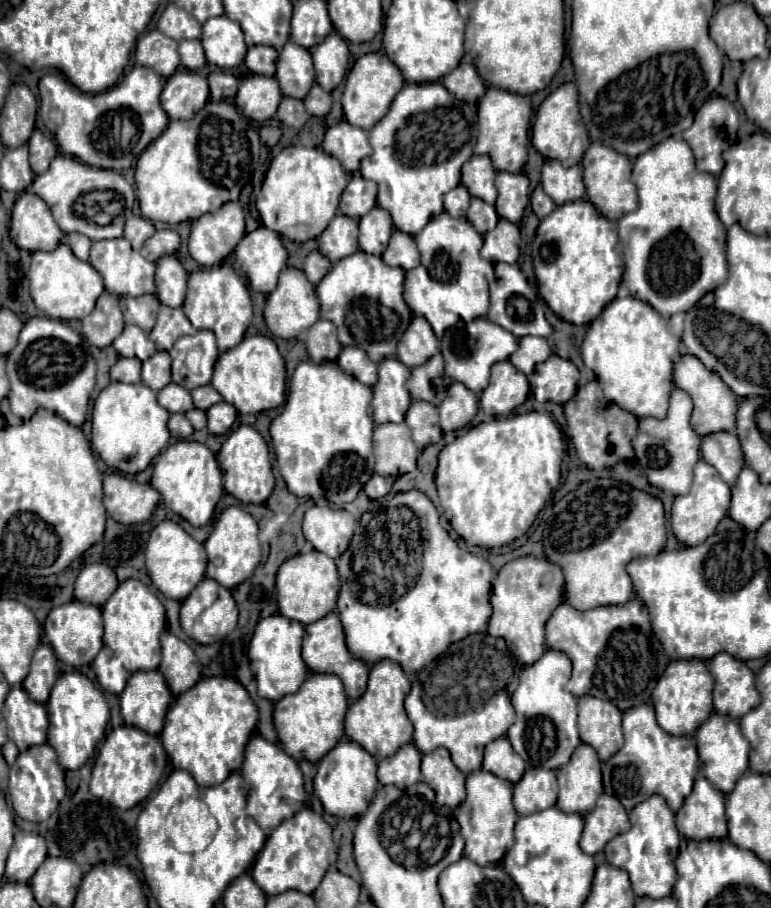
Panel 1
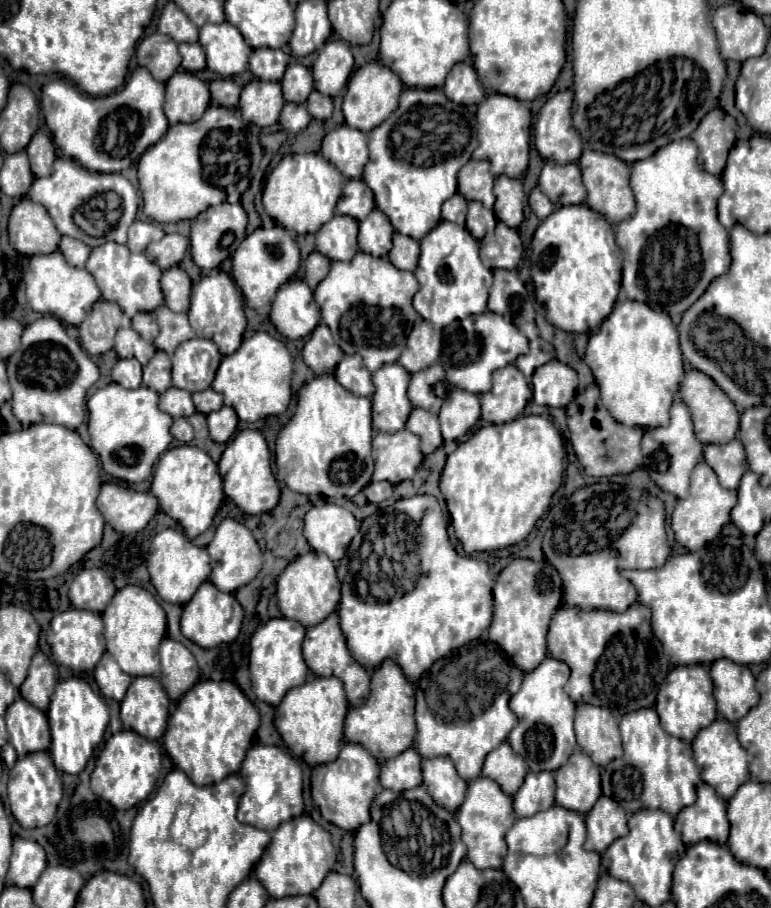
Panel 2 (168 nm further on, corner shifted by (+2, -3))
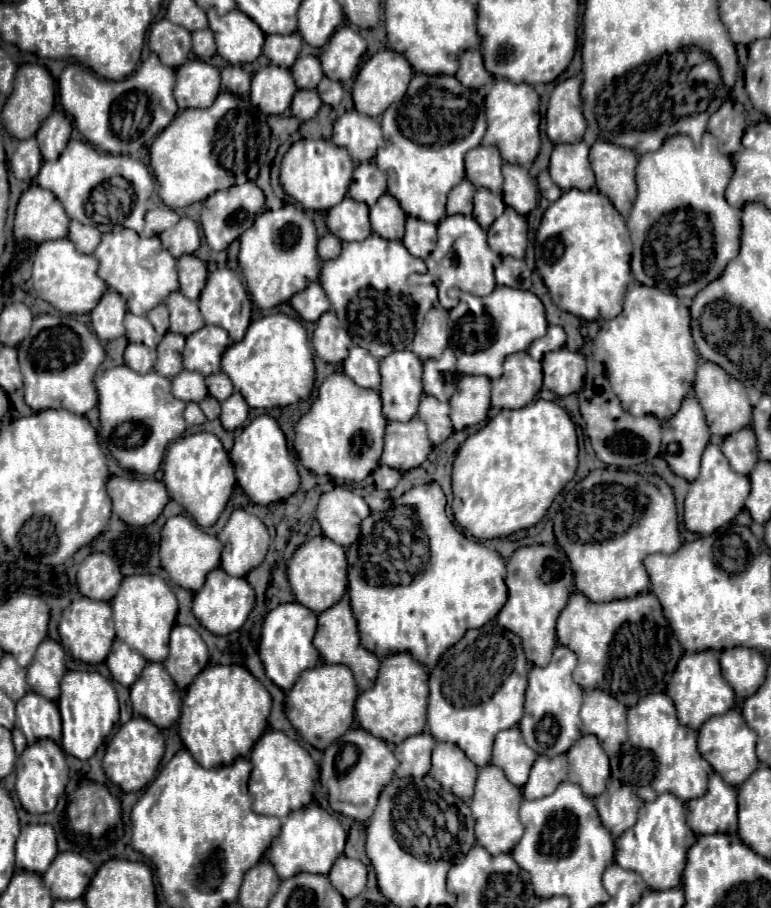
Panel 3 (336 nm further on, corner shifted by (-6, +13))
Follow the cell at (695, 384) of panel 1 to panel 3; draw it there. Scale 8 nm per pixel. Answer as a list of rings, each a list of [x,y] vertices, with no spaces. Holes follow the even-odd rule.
[[[706,360],[700,362],[700,366],[696,370],[696,380],[694,380],[694,394],[700,400],[700,406],[704,408],[704,414],[706,414],[706,420],[708,420],[708,426],[710,426],[710,432],[714,434],[714,438],[724,438],[730,432],[736,432],[750,424],[752,406],[748,402],[746,386],[740,380],[736,380],[734,376],[730,376],[718,364],[712,364]]]

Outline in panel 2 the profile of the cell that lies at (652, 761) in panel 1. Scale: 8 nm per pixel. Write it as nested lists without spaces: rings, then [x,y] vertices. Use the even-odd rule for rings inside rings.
[[[640,708],[640,712],[628,712],[628,716],[622,716],[620,736],[624,756],[612,764],[614,772],[610,776],[610,786],[612,798],[616,798],[626,812],[632,814],[642,808],[658,808],[676,816],[682,808],[696,802],[700,768],[692,760],[692,748],[688,742],[662,730],[654,708]]]

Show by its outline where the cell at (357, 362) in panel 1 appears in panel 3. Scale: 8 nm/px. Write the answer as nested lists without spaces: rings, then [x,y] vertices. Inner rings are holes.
[[[360,346],[350,348],[350,356],[344,360],[344,372],[364,388],[378,390],[380,386],[380,370],[378,370],[378,360]]]

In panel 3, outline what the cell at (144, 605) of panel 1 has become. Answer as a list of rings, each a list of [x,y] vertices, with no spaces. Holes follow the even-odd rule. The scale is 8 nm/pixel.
[[[154,574],[128,576],[122,580],[118,594],[110,600],[110,606],[114,614],[116,638],[124,640],[148,662],[164,662],[168,656],[168,636],[178,614],[178,600],[170,586]]]

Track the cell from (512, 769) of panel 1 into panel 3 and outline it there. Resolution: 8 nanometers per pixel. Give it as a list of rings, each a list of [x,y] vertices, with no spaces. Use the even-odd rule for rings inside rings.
[[[518,726],[496,734],[490,762],[500,766],[512,784],[520,788],[526,784],[534,760],[536,760],[536,752],[532,752],[532,748],[524,744]]]

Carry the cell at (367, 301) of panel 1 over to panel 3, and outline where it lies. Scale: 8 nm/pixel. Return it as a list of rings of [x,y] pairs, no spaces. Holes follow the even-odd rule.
[[[370,234],[362,242],[344,242],[344,248],[336,260],[328,260],[322,266],[320,272],[320,284],[324,292],[328,292],[328,300],[332,300],[332,310],[336,312],[340,326],[348,330],[354,344],[368,348],[372,356],[382,360],[394,350],[404,350],[416,332],[416,314],[418,306],[422,304],[422,314],[430,310],[430,306],[436,304],[436,288],[434,286],[410,286],[408,278],[412,274],[424,274],[426,264],[424,260],[412,256],[400,240],[384,240],[376,234]]]

